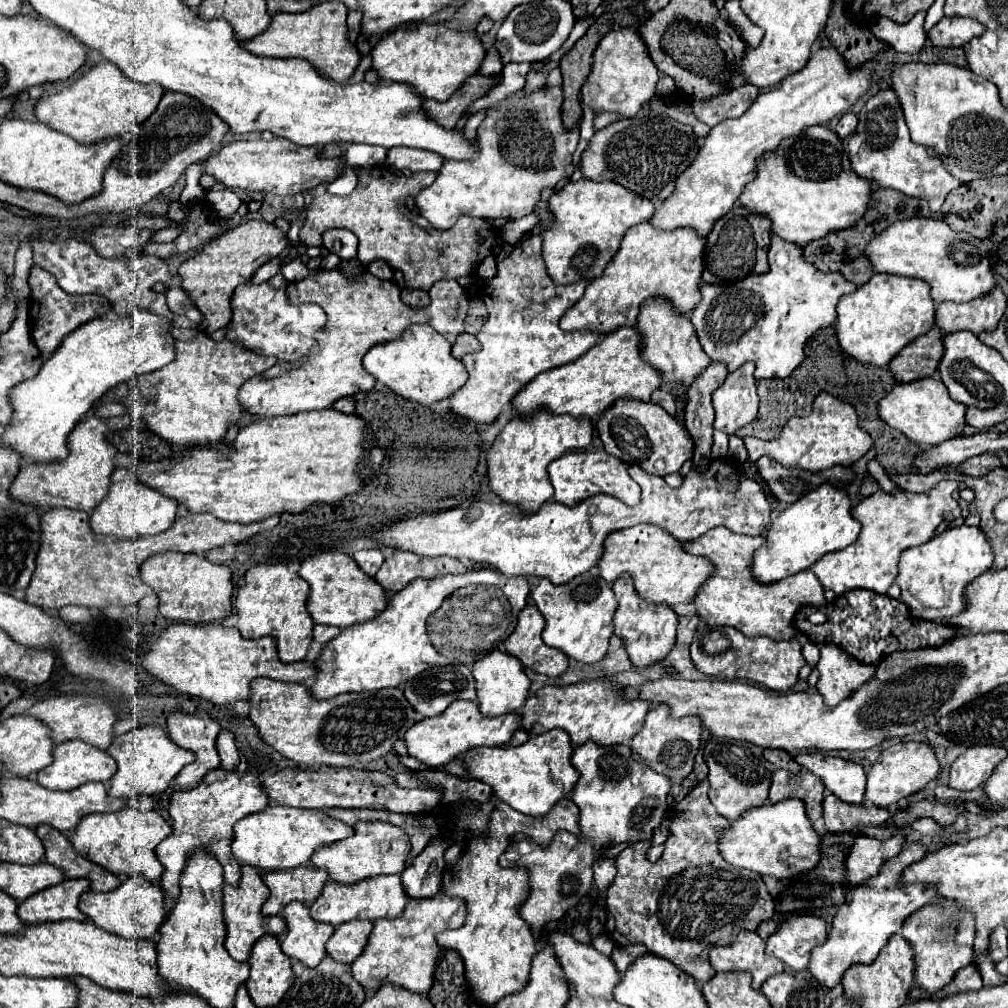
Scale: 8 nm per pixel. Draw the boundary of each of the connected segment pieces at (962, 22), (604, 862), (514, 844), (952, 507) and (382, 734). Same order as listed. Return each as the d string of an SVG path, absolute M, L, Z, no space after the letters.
M943 17L927 37L933 47L963 47L973 37L983 33L983 25L969 17Z
M601 859L601 861L595 861L595 885L597 885L599 893L605 891L605 889L613 883L615 873L617 873L617 869L615 869L613 859Z
M557 831L557 835L545 847L522 833L517 833L500 856L499 865L503 868L522 866L527 869L531 891L521 905L519 915L531 927L543 927L551 921L561 919L589 893L593 883L593 847L589 843L583 843L577 835L569 831Z
M939 481L935 487L921 495L907 493L901 489L889 495L879 489L873 495L859 501L859 505L855 505L851 511L851 515L861 523L861 533L857 541L841 551L823 555L811 567L823 589L831 589L835 595L843 595L851 589L887 593L887 589L897 577L897 561L901 551L929 541L937 525L943 521L945 513L951 513L955 517L961 515L961 509L953 497L957 489L957 481Z
M255 679L251 683L249 719L259 731L259 737L283 757L295 761L299 767L353 767L367 763L393 751L393 743L405 735L415 723L417 713L407 703L399 687L387 691L367 691L359 695L339 695L339 699L317 701L307 695L307 687L301 683L283 683L273 679Z

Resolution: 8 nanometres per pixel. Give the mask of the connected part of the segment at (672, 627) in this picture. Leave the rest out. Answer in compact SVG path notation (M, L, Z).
M623 575L621 579L615 581L613 585L613 593L617 597L617 613L613 617L613 633L623 641L629 659L633 661L635 667L649 667L653 663L663 661L669 651L675 645L675 635L677 635L677 615L671 611L669 605L659 605L659 603L647 603L641 601L639 595L635 595L633 591L633 583L629 575Z

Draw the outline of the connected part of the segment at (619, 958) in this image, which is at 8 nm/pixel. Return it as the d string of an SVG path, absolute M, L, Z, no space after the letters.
M617 945L611 953L611 961L615 963L615 969L619 973L623 973L637 957L641 957L645 953L647 953L647 949L643 945Z

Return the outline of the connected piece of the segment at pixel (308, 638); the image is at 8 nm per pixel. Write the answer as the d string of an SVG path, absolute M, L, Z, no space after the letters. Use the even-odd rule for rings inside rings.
M255 565L245 577L243 585L235 595L235 611L239 617L237 629L245 639L257 639L269 635L277 643L279 659L283 663L303 661L307 649L313 641L313 621L307 613L307 583L299 579L297 573L291 573L285 565Z

